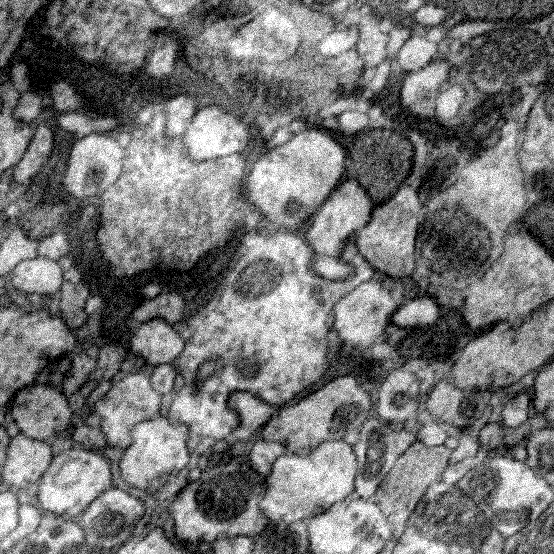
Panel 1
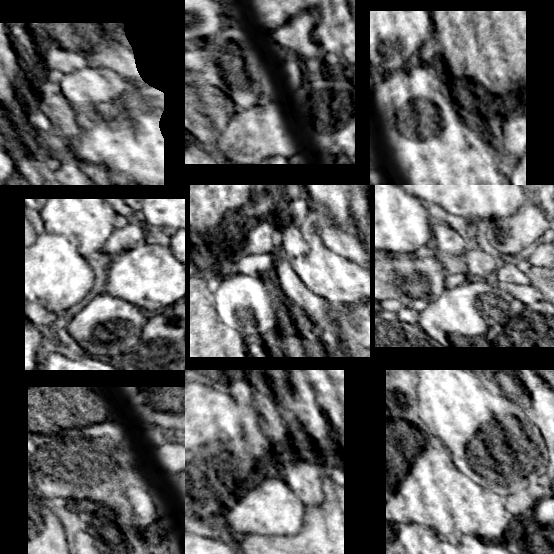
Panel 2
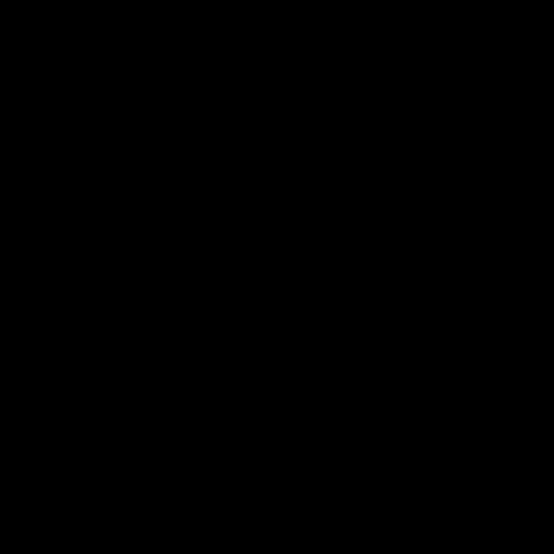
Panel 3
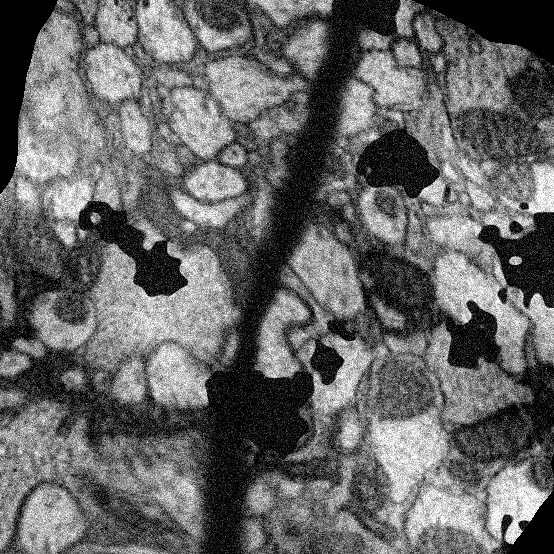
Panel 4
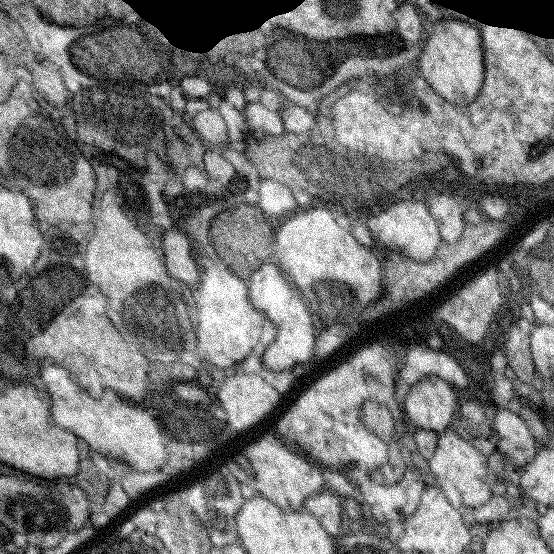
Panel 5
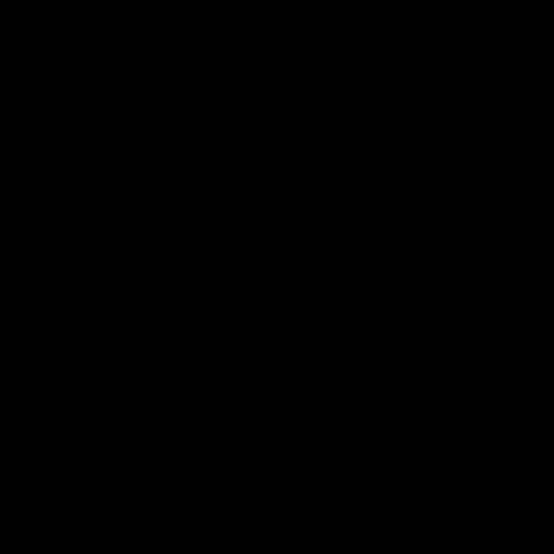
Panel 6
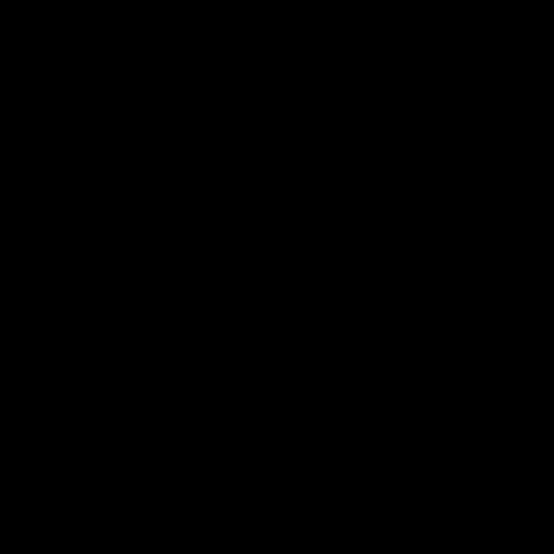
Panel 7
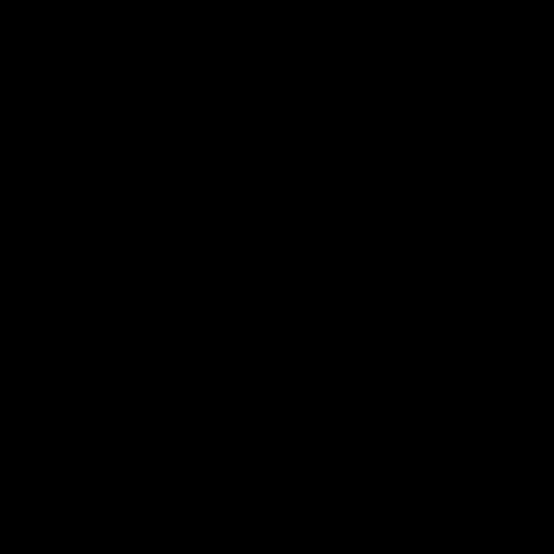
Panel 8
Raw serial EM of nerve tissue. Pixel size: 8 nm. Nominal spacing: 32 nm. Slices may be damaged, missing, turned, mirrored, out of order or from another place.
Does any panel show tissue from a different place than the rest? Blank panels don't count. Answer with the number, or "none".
none

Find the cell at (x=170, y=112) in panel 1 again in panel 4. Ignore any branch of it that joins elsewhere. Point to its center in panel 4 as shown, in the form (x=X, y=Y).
(x=128, y=386)

